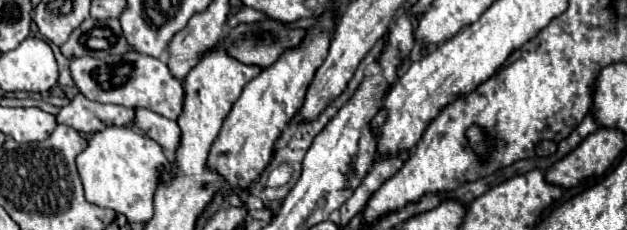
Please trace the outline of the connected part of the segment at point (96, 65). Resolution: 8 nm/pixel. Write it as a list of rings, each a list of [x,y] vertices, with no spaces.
[[[128,51],[124,55],[108,55],[102,59],[96,57],[78,57],[72,59],[70,71],[80,93],[98,103],[114,103],[124,107],[144,107],[168,119],[178,119],[184,105],[184,87],[176,79],[168,65],[156,57],[142,55],[138,51]]]

